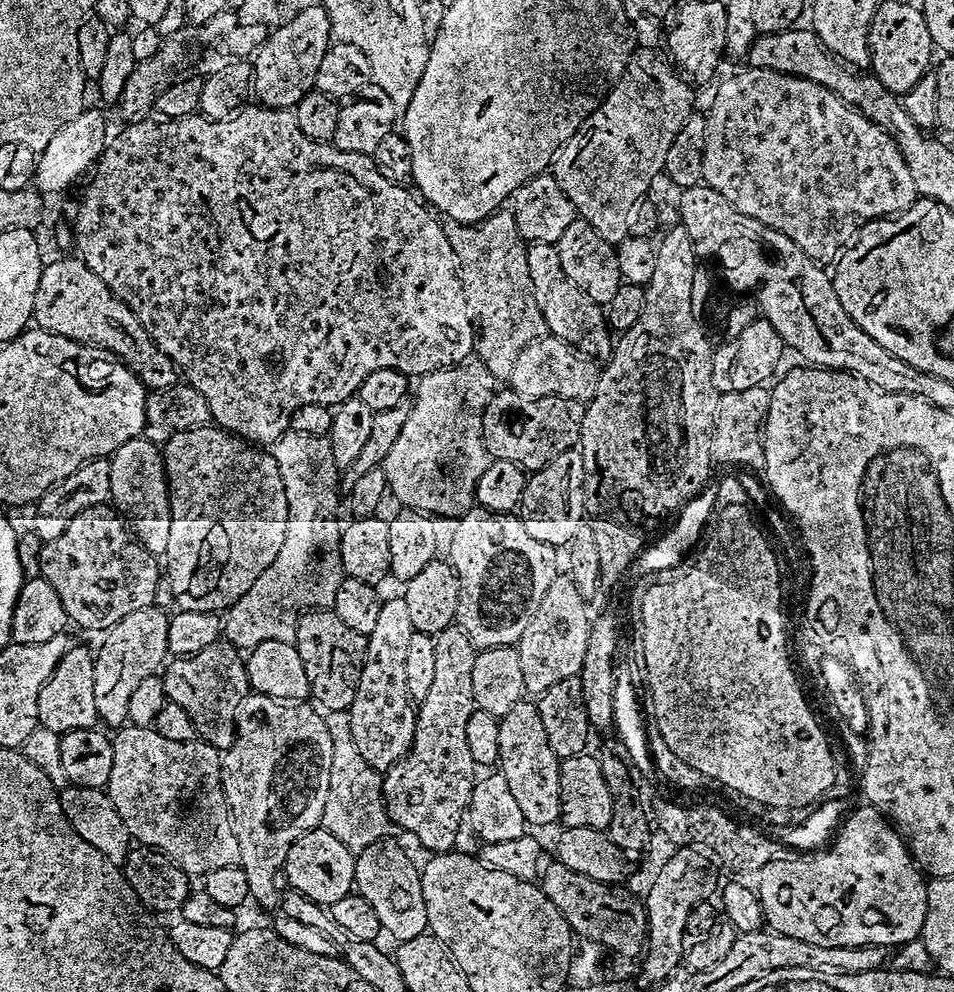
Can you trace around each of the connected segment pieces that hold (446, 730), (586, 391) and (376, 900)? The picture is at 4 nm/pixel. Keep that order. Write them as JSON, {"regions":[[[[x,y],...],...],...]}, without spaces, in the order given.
{"regions":[[[[459,626],[442,630],[435,636],[434,682],[426,698],[419,701],[416,709],[414,742],[407,755],[382,776],[384,808],[388,812],[388,819],[397,829],[405,828],[428,854],[450,852],[457,847],[456,835],[460,832],[460,824],[462,828],[462,821],[465,819],[468,803],[478,779],[478,766],[470,755],[470,742],[466,739],[466,722],[470,719],[470,714],[477,711],[473,681],[477,651],[476,644],[470,642],[468,635]]],[[[545,334],[530,342],[530,346],[526,346],[522,354],[518,354],[510,377],[510,388],[527,400],[557,396],[587,402],[594,398],[598,390],[601,371],[601,365],[597,361],[580,355],[564,340]]],[[[392,838],[371,843],[355,857],[355,891],[377,911],[381,929],[397,943],[425,935],[429,927],[419,865],[415,865],[409,854]]]]}

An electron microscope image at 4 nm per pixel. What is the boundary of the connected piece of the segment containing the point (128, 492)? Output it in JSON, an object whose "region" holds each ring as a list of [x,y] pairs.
{"region":[[[139,436],[113,452],[109,464],[111,503],[125,518],[140,545],[152,556],[163,557],[169,546],[170,506],[161,449]]]}

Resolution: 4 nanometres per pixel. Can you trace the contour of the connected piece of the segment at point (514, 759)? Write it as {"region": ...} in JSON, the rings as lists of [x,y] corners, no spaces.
{"region":[[[531,699],[519,700],[506,715],[499,717],[498,726],[498,771],[506,778],[510,791],[514,793],[522,809],[525,825],[544,828],[556,824],[562,810],[562,778],[560,777],[559,756],[550,750],[546,729],[542,727],[542,714]]]}

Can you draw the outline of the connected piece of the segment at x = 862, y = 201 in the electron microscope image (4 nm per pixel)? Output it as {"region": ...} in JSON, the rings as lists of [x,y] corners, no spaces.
{"region":[[[749,67],[748,72],[740,72],[729,80],[719,81],[720,89],[712,100],[712,113],[707,113],[708,137],[706,138],[706,150],[702,158],[702,170],[704,171],[703,183],[710,185],[730,206],[734,206],[742,214],[750,214],[750,218],[758,218],[766,226],[786,234],[811,260],[821,266],[831,265],[839,261],[844,255],[845,248],[856,239],[860,229],[865,228],[872,220],[882,220],[885,216],[894,216],[898,212],[906,211],[918,198],[914,177],[910,174],[910,166],[906,166],[903,154],[898,146],[874,122],[870,122],[857,108],[851,108],[842,98],[838,98],[830,90],[826,90],[821,84],[815,84],[804,80],[801,76],[787,76],[784,72],[771,72],[765,68]]]}

